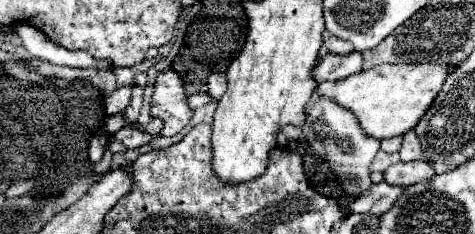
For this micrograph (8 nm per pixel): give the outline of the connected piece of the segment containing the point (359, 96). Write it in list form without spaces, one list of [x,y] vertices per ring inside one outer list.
[[[380,64],[370,70],[362,70],[360,74],[352,74],[344,80],[332,80],[318,84],[316,94],[328,96],[330,100],[340,102],[344,108],[348,108],[360,128],[376,138],[394,138],[402,136],[420,122],[420,116],[430,108],[436,92],[440,90],[442,82],[446,80],[446,74],[452,70],[452,66],[440,66],[440,64]]]

